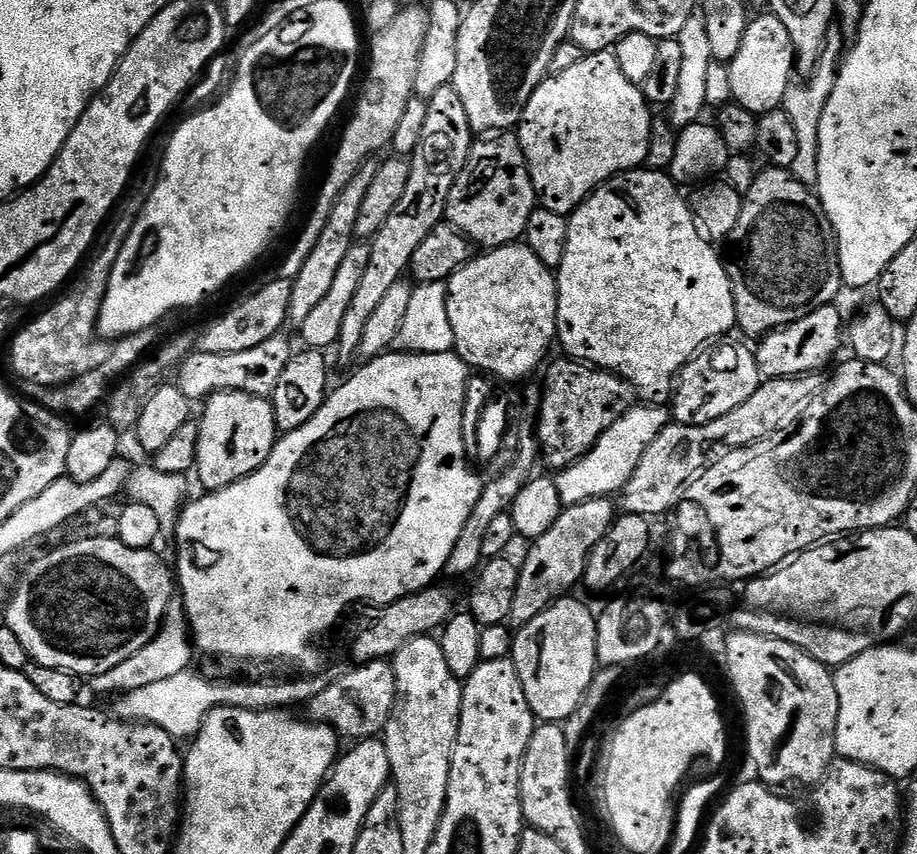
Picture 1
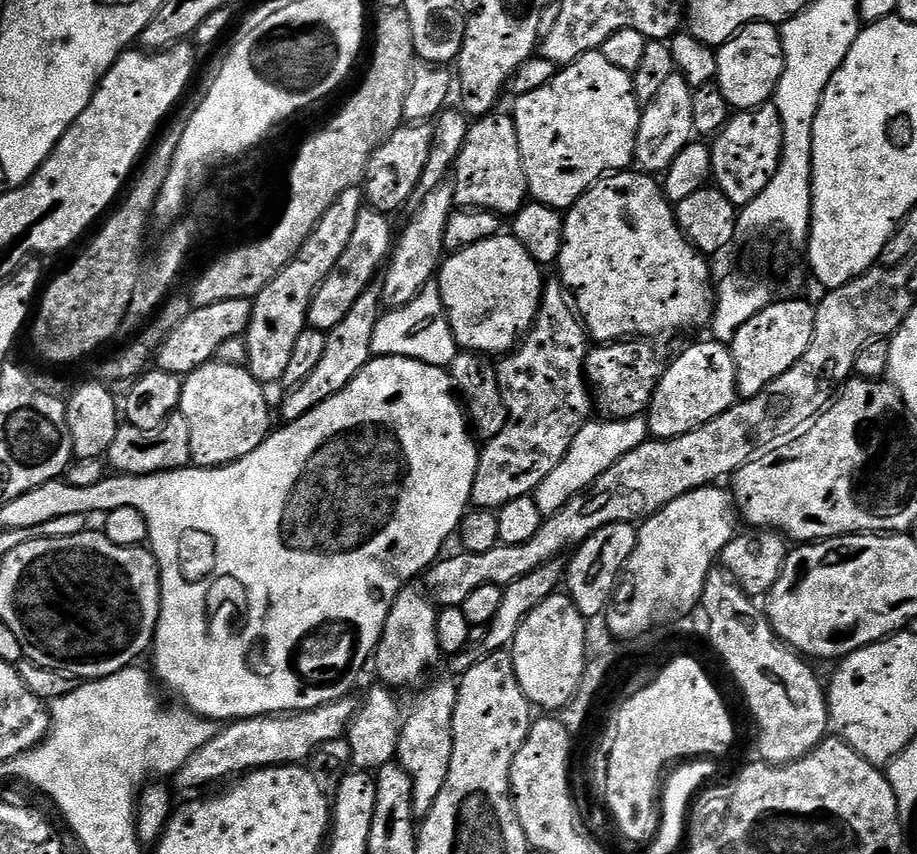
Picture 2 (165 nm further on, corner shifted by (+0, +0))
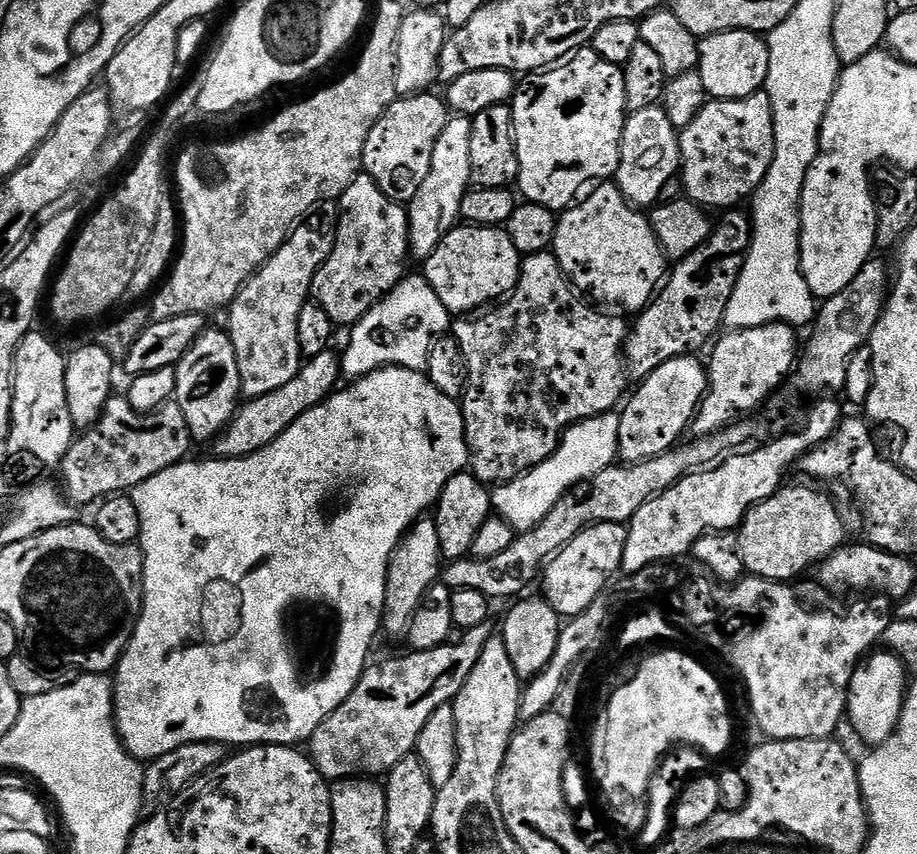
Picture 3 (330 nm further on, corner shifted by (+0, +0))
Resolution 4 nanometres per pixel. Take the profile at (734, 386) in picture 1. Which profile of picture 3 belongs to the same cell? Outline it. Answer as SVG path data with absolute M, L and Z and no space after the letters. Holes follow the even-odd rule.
M690 355L662 362L662 366L654 370L654 374L639 381L636 393L634 388L631 395L623 401L618 412L620 417L618 456L623 463L637 464L643 460L658 458L664 452L671 452L681 443L680 435L691 429L692 420L708 394L708 369L696 359L695 355Z

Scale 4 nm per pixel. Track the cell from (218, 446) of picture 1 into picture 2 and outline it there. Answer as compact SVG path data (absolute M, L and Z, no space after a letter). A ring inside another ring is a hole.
M209 362L183 377L178 411L190 422L190 458L197 468L220 468L258 450L273 431L265 385L239 364Z

